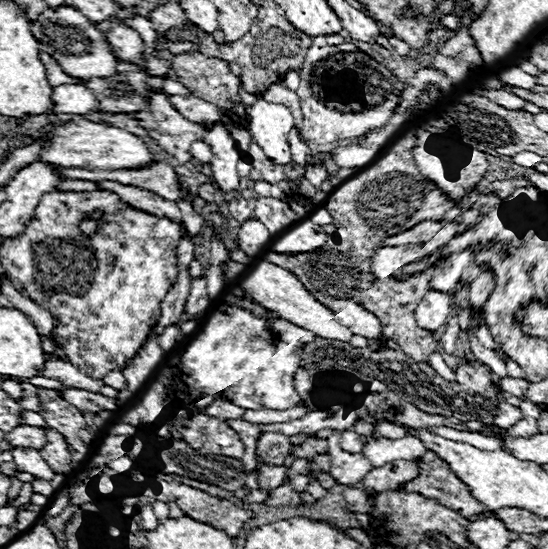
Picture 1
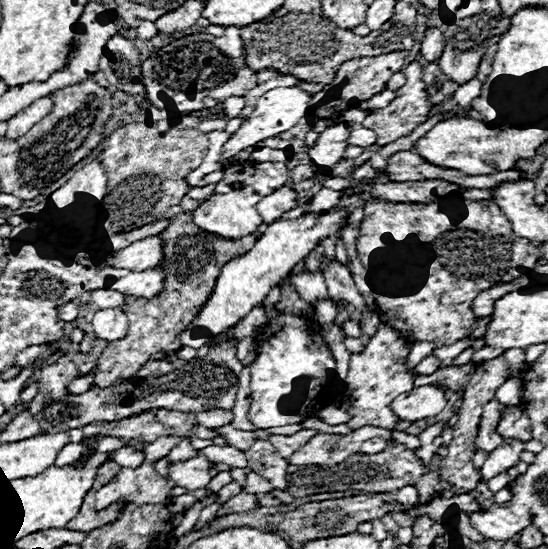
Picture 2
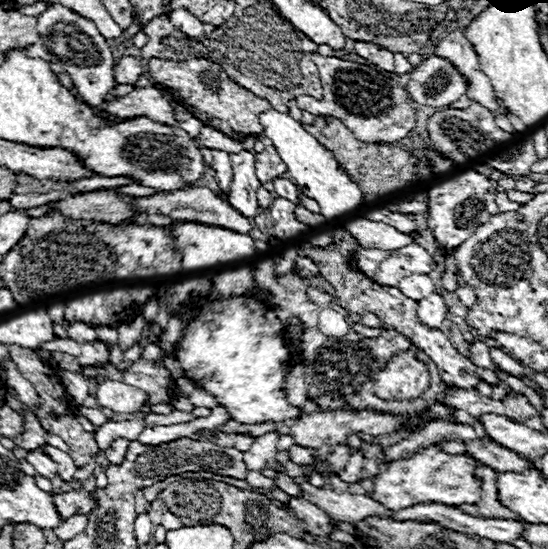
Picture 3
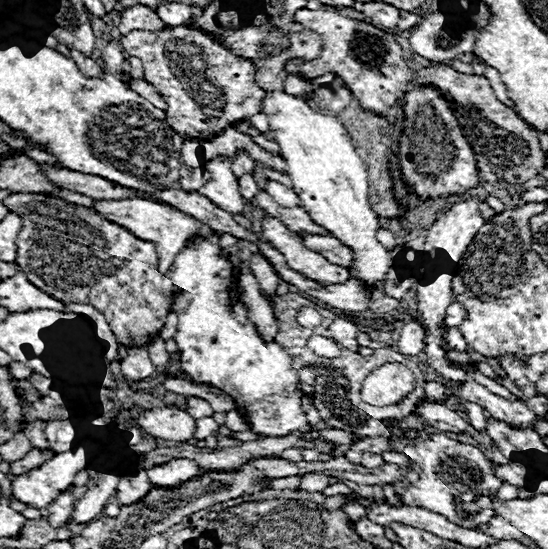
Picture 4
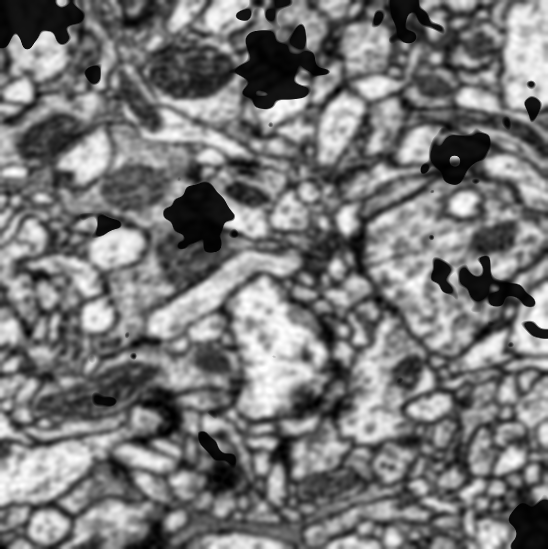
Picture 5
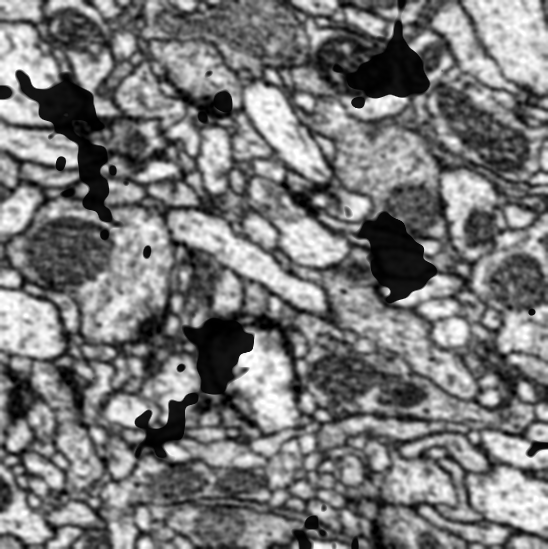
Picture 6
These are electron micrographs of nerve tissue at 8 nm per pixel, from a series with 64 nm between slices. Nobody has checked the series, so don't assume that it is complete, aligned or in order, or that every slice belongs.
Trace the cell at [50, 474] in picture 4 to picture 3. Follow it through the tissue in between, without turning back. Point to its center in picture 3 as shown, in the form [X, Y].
[45, 467]

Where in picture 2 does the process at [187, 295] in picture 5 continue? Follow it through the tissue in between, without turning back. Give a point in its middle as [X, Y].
[241, 284]

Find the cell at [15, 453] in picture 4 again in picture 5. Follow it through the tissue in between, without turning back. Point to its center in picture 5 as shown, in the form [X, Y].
[504, 433]

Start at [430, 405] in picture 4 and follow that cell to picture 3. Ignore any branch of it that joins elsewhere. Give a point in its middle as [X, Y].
[520, 439]

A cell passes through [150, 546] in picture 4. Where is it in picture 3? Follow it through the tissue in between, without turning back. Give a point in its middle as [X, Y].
[142, 505]

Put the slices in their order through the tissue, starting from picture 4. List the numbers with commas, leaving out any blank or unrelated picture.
4, 3, 6, 2, 1, 5

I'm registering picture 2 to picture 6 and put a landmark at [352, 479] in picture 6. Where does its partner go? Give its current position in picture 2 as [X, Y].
[198, 479]

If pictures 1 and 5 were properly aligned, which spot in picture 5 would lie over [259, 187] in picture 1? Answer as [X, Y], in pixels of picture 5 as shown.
[284, 165]

